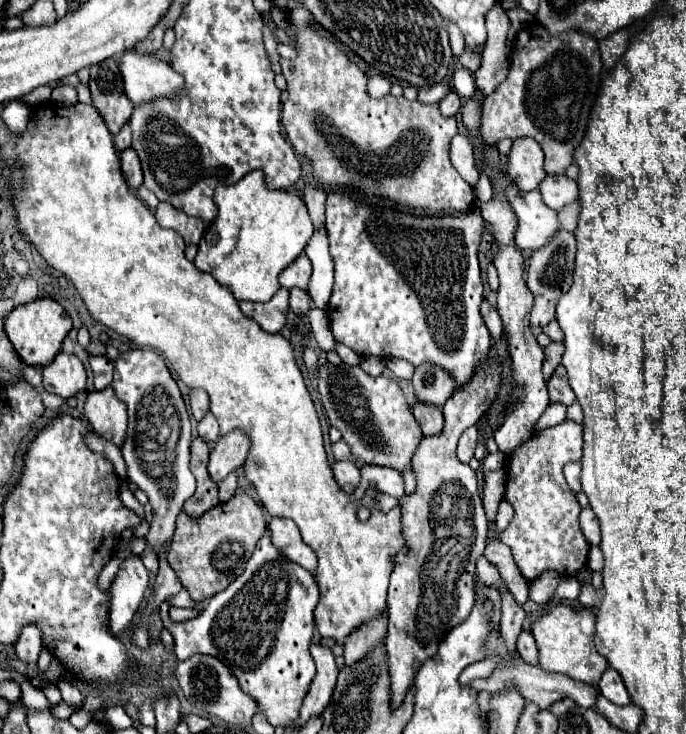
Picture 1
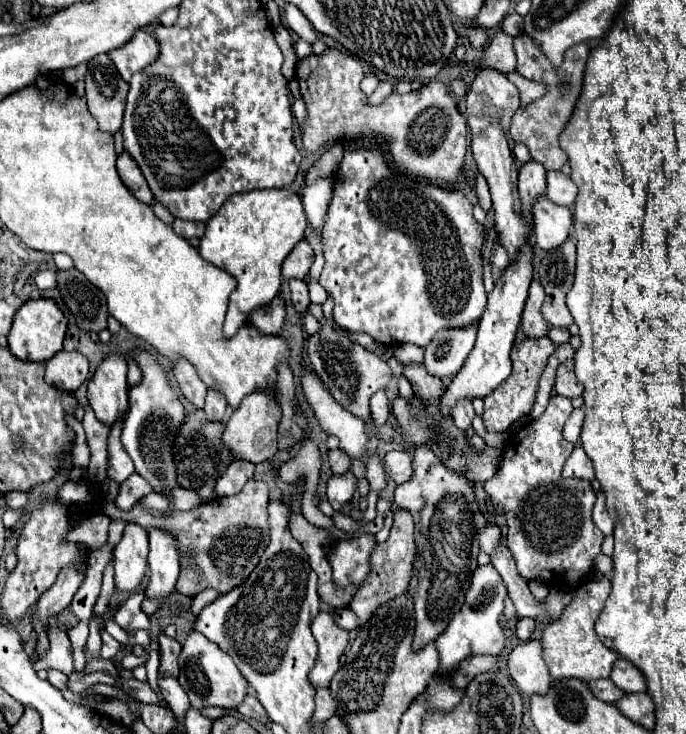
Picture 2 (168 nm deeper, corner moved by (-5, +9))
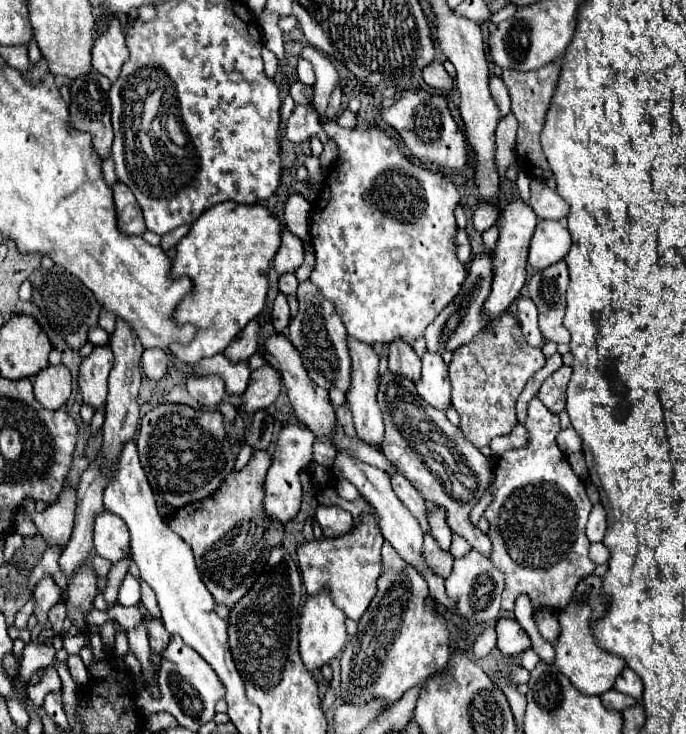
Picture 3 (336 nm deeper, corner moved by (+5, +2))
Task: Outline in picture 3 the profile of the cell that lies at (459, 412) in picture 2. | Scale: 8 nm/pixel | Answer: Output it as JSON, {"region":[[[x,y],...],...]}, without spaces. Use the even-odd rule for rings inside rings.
{"region":[[[425,352],[421,356],[421,364],[421,378],[415,382],[415,390],[423,396],[425,402],[445,412],[447,406],[451,406],[451,382],[447,366],[441,354],[433,352]]]}

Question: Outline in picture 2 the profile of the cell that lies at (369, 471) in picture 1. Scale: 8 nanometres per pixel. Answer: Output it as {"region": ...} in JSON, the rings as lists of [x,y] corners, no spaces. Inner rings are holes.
{"region":[[[389,451],[383,459],[385,463],[385,469],[389,473],[389,477],[399,485],[399,483],[405,483],[407,479],[411,479],[413,475],[413,469],[411,469],[411,459],[413,455],[407,453],[407,451]]]}

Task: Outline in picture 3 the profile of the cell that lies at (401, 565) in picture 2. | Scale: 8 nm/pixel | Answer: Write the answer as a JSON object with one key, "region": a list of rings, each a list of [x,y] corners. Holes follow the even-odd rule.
{"region":[[[425,534],[423,554],[425,554],[425,562],[429,562],[433,570],[441,570],[443,578],[449,576],[449,570],[453,566],[453,556],[447,550],[443,550],[431,534]]]}

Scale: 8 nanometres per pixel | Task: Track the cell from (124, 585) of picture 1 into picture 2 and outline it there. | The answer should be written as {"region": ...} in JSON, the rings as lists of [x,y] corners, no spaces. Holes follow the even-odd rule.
{"region":[[[129,523],[113,551],[115,587],[121,593],[133,593],[141,585],[147,569],[147,553],[149,553],[147,531],[141,525]]]}

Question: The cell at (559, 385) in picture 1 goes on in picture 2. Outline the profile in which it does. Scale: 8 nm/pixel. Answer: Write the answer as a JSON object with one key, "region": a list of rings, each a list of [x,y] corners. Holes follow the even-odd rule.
{"region":[[[565,361],[559,365],[557,369],[557,379],[555,379],[555,393],[563,395],[563,397],[579,397],[583,395],[583,385],[577,381],[575,373],[573,373],[573,361]]]}

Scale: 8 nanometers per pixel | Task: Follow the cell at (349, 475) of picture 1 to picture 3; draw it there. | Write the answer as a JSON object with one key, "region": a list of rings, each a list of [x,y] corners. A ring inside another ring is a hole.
{"region":[[[319,506],[315,514],[319,526],[323,528],[325,538],[337,538],[347,534],[353,528],[353,518],[349,512],[337,506]]]}

